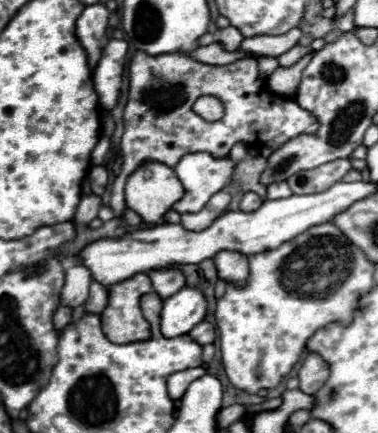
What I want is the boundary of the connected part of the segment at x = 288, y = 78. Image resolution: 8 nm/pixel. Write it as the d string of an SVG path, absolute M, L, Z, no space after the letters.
M306 54L304 58L300 58L294 66L290 68L278 68L268 80L266 86L272 94L282 96L282 98L294 98L302 80L302 70L306 68L306 64L310 62L312 54Z

